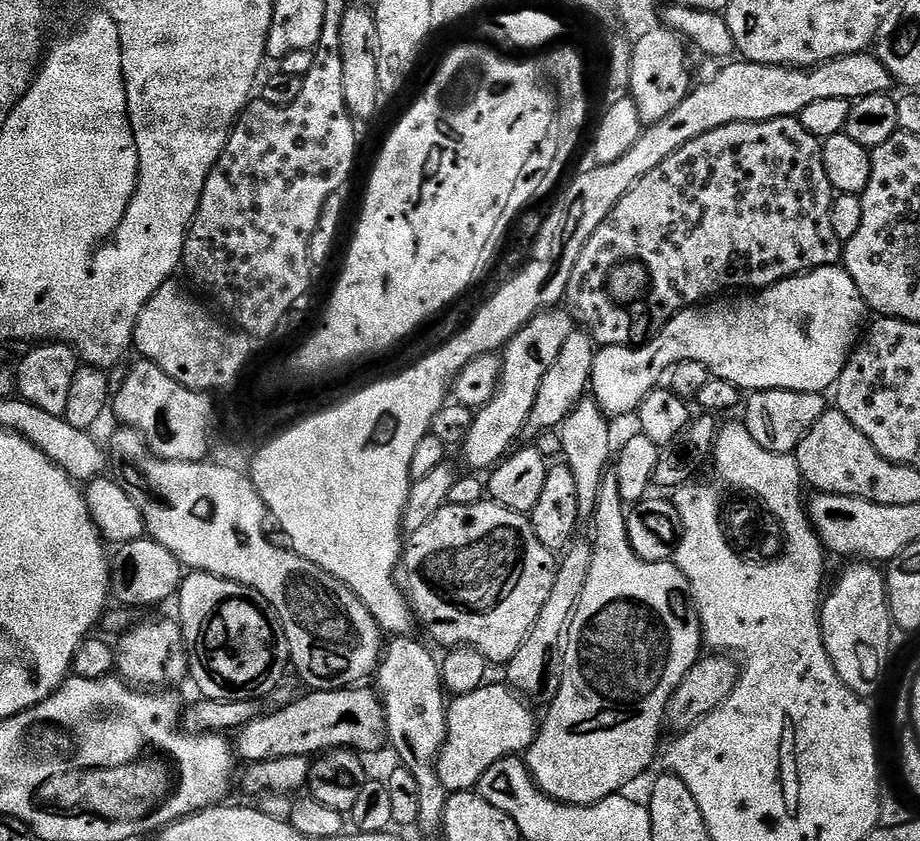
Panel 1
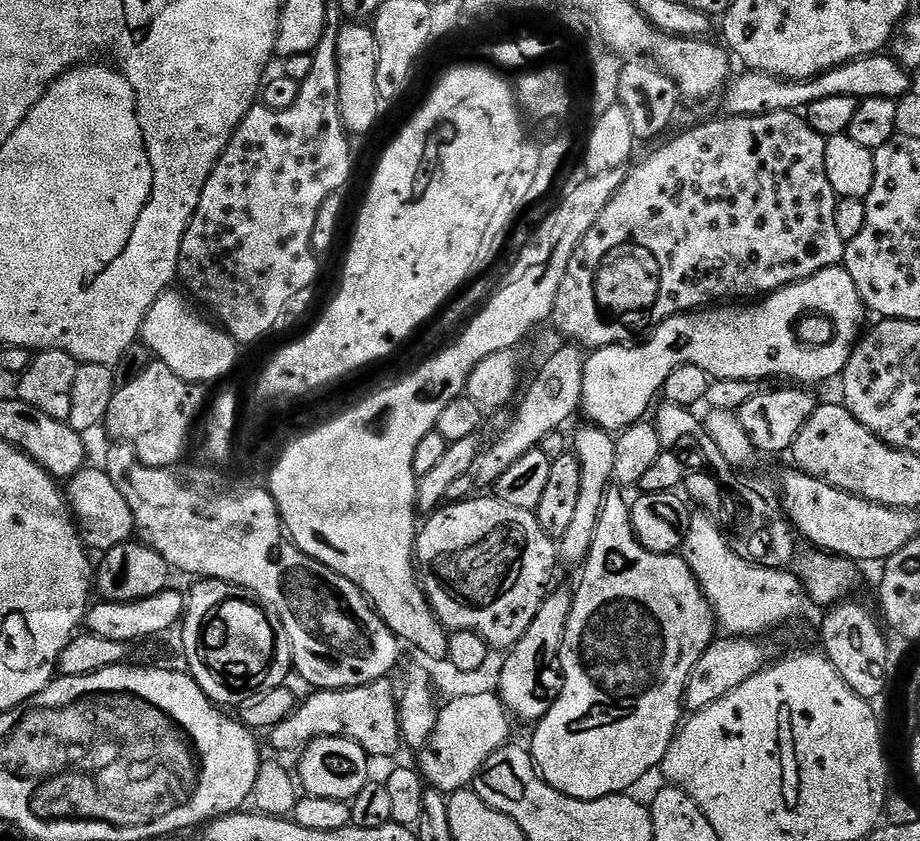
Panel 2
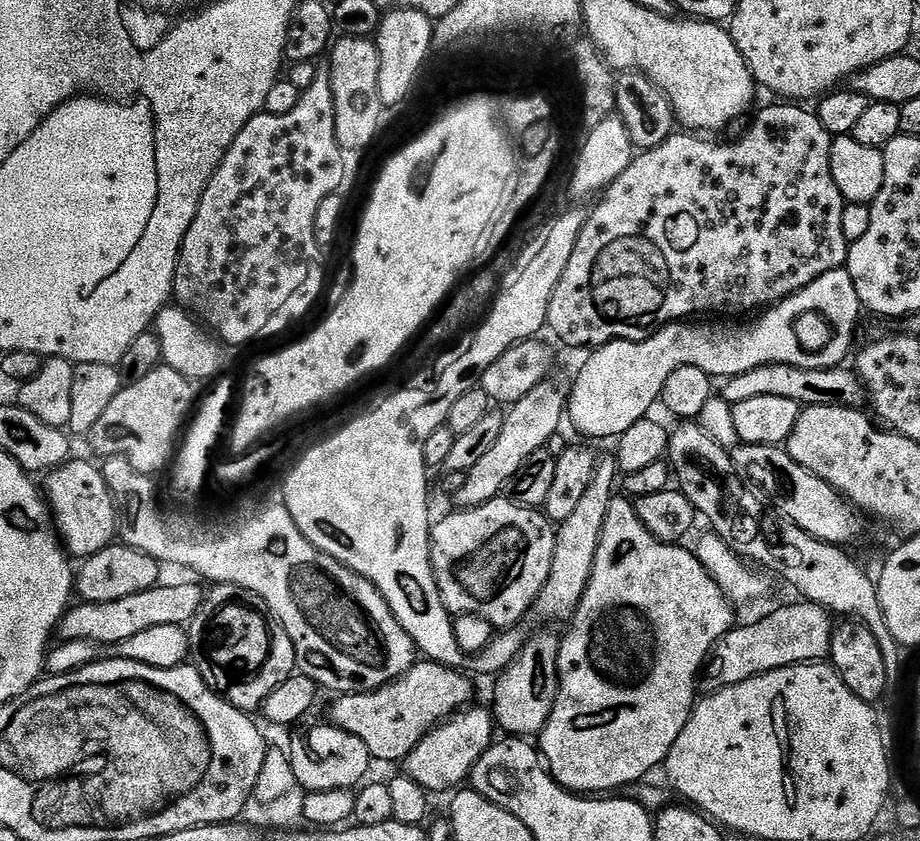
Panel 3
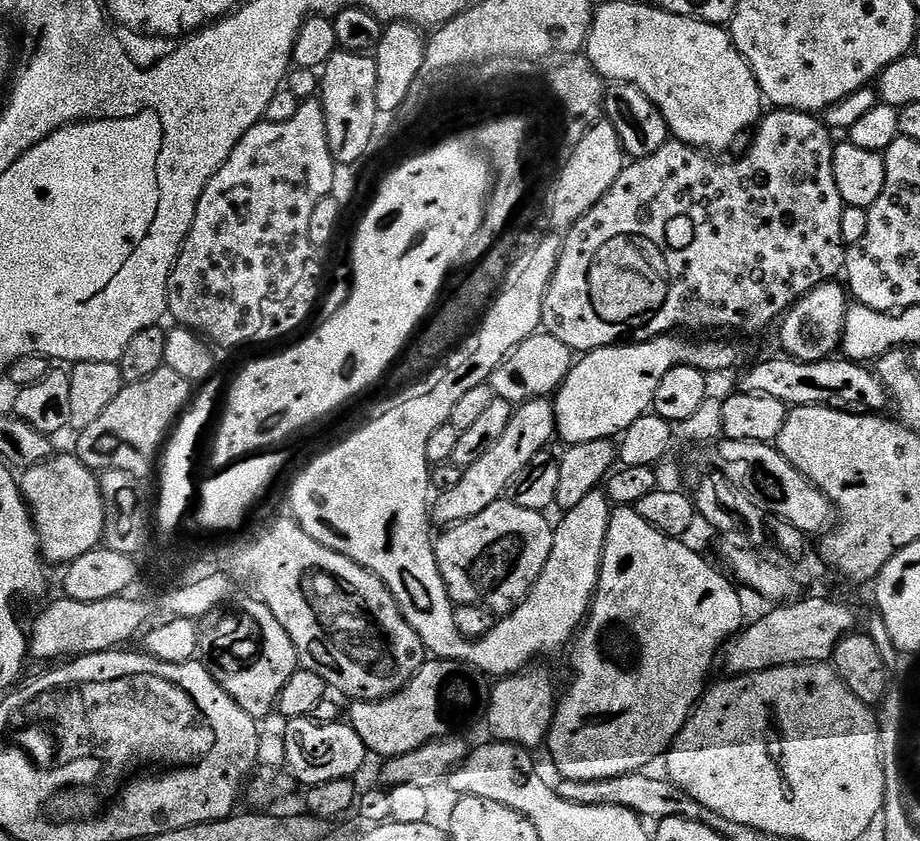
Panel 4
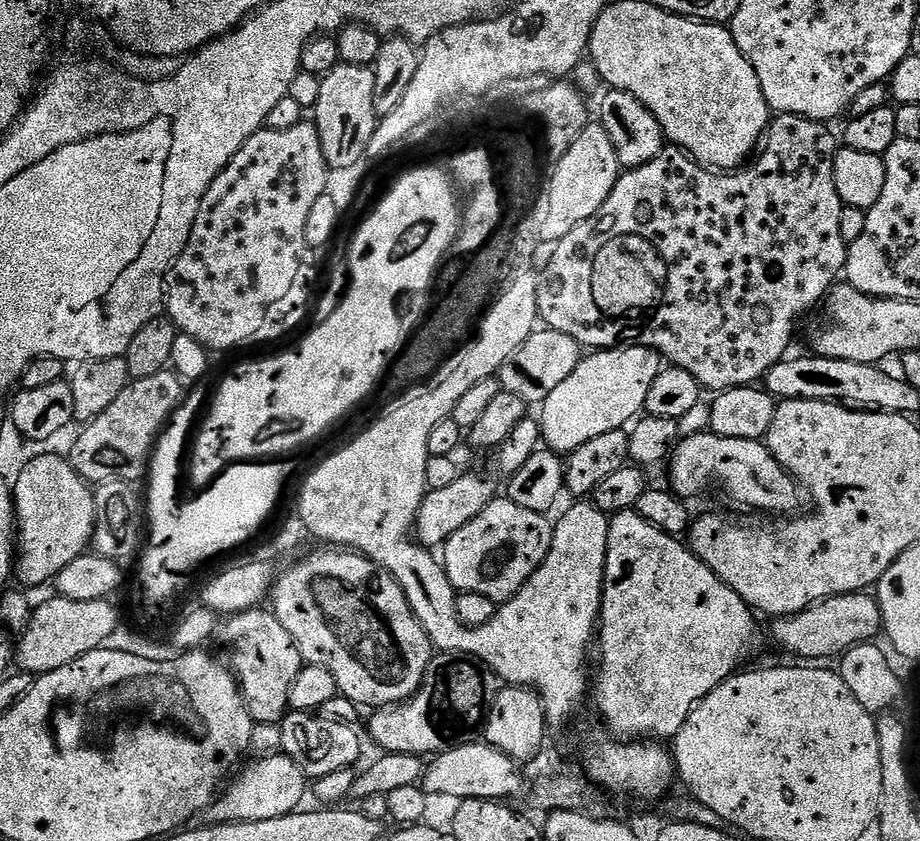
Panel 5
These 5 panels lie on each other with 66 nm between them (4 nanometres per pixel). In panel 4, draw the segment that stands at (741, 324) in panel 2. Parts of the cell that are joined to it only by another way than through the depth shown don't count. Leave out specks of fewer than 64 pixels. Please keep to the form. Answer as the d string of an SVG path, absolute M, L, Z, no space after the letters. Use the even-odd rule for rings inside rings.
M840 282L819 284L812 292L808 292L797 304L793 304L779 321L780 344L788 351L785 353L793 360L829 359L835 353L832 351L837 351L840 348L840 338L844 333L844 323L846 322L849 303L849 293L846 291L845 285ZM680 334L659 336L641 344L618 344L614 348L596 348L593 352L585 352L573 363L564 383L560 385L554 396L555 431L565 445L594 442L619 437L627 428L634 426L638 418L652 408L654 390L658 390L662 378L670 374L674 366L694 366L699 372L713 374L724 372L736 364L736 348L727 344L724 338L685 338Z

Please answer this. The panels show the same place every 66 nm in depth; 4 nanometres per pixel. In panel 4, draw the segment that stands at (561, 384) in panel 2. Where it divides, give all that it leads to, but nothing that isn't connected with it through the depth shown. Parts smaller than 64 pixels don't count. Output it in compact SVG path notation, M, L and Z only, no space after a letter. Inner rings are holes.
M545 397L517 405L505 433L498 442L490 450L486 450L473 466L464 469L462 481L458 485L435 497L432 504L433 521L440 523L440 526L451 526L474 518L486 510L487 506L501 499L518 471L548 446L547 443L552 436L555 437L555 422L555 405Z

